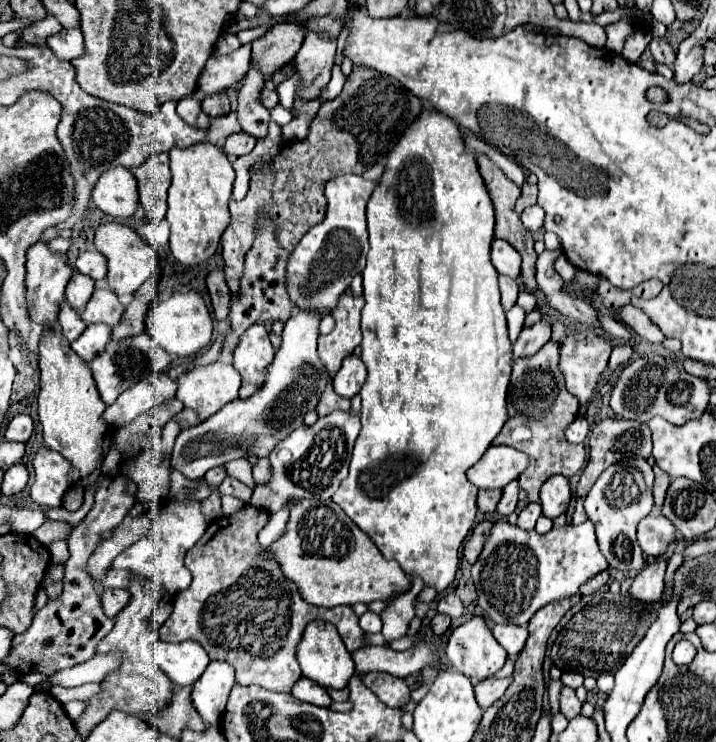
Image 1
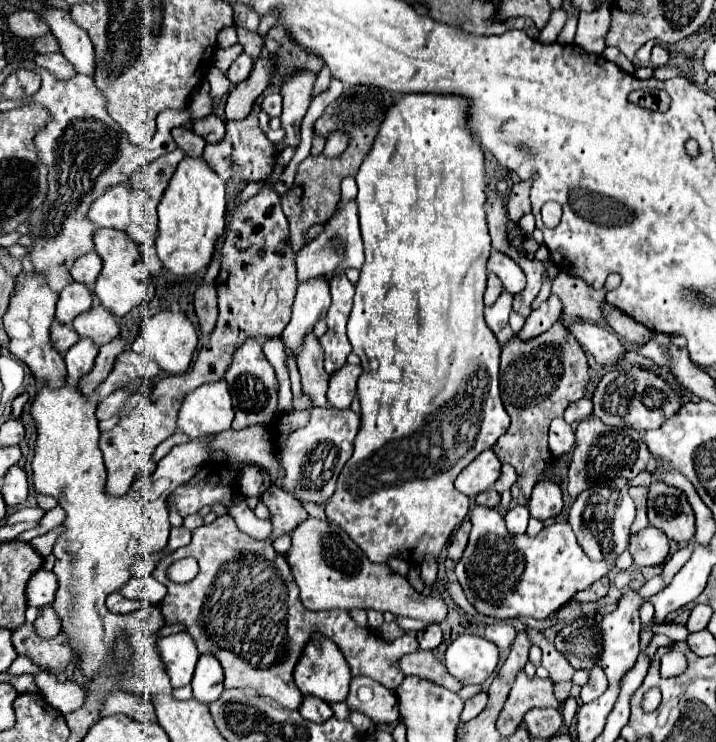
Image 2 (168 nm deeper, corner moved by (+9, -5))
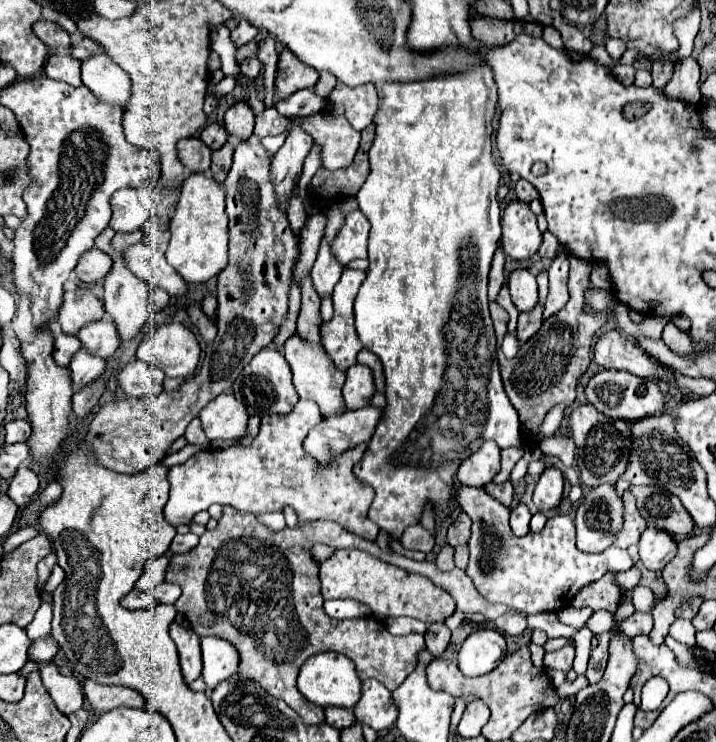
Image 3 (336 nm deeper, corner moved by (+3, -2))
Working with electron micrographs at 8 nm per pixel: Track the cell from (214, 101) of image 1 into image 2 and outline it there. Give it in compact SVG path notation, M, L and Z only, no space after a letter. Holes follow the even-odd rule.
M207 115L193 121L193 131L209 143L217 143L225 137L225 123L217 115Z

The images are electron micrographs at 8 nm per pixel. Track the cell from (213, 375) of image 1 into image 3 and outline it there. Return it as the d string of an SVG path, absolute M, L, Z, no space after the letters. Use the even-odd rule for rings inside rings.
M219 394L199 414L209 440L241 440L247 436L247 410L233 394Z

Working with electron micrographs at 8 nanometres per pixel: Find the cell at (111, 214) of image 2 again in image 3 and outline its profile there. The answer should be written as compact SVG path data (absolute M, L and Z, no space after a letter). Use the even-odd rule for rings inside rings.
M117 190L113 194L113 216L109 226L115 232L135 232L147 218L149 212L145 216L145 208L139 202L137 190Z

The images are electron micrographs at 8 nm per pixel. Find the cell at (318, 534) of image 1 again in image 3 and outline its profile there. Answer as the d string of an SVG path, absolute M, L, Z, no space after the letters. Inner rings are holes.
M337 550L333 558L321 564L321 594L325 600L353 598L363 602L377 618L409 616L425 624L433 624L445 622L455 612L455 600L447 590L435 586L421 574L411 574L403 568L385 564L363 550Z

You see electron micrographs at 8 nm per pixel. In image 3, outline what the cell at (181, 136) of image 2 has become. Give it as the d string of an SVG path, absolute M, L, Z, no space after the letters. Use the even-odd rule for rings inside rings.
M185 138L177 144L179 162L187 168L187 172L207 172L211 166L211 150L201 144L199 138Z

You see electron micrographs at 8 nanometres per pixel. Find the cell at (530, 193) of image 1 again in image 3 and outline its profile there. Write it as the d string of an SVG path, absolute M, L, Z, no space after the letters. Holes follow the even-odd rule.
M519 180L517 186L515 186L515 192L517 192L517 198L519 198L519 200L525 200L525 202L531 202L531 200L539 198L535 186L529 184L527 180Z

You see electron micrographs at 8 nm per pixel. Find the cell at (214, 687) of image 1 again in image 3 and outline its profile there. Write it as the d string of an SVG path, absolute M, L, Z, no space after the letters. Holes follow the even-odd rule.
M203 636L201 650L203 650L203 678L209 690L213 690L221 680L237 672L239 652L231 642L219 636Z

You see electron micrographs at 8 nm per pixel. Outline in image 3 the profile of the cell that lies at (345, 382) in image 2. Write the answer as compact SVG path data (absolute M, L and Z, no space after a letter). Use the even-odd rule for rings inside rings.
M355 364L353 368L349 368L343 386L343 398L347 410L359 410L363 406L369 406L373 394L375 394L375 384L369 366Z

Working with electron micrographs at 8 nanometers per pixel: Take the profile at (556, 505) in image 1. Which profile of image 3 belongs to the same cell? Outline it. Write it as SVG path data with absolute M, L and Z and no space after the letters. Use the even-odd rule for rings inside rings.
M545 468L533 492L533 504L541 512L557 508L563 496L563 484L565 484L563 472L559 468Z

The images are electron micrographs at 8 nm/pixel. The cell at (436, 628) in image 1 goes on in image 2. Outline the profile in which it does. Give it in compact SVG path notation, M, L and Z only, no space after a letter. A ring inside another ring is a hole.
M429 625L421 631L417 631L417 641L421 649L435 649L443 641L443 633L439 625Z

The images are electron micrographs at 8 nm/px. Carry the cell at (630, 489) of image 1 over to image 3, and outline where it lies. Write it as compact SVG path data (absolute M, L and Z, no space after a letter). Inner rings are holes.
M601 484L587 490L579 504L575 526L581 552L603 552L611 546L623 526L623 502L617 498L615 486Z

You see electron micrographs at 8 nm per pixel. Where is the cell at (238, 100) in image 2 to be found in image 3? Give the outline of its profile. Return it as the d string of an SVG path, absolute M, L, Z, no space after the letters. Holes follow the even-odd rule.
M237 102L225 114L225 130L229 138L247 140L253 134L253 110L245 102Z

